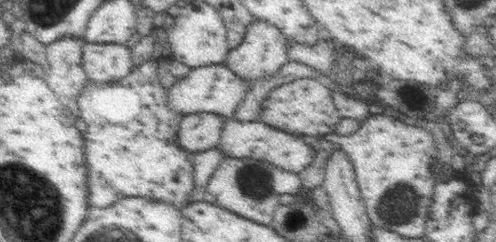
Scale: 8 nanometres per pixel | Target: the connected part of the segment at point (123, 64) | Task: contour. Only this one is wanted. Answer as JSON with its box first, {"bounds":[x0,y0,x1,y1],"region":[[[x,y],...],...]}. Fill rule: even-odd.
{"bounds":[82,43,140,82],"region":[[[88,43],[82,49],[82,64],[90,80],[110,82],[124,78],[138,61],[140,49],[135,43]]]}

